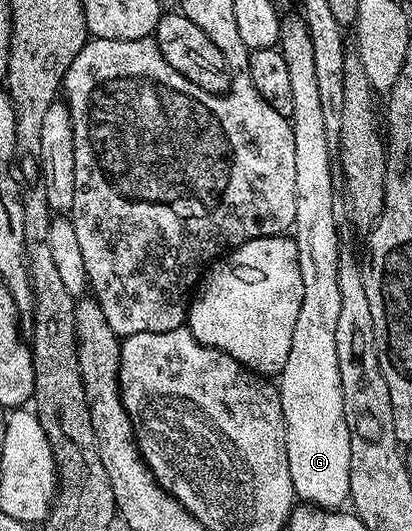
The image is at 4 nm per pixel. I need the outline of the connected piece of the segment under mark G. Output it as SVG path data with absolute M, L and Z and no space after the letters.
M302 18L282 20L277 47L283 52L285 65L289 65L289 81L293 88L293 113L289 117L293 129L293 149L297 149L295 190L297 213L293 238L297 245L297 261L301 265L303 286L301 313L297 313L297 325L293 328L293 345L289 349L289 361L285 361L283 374L277 379L287 430L289 477L296 496L304 504L320 509L339 509L348 502L351 490L349 489L349 425L345 425L345 405L341 401L341 369L337 365L337 316L341 313L341 291L337 289L337 269L341 240L339 240L339 223L335 220L337 177L333 172L333 144L325 133L325 113L321 113L321 97L317 97L317 73L313 73L313 41L307 34L307 24Z

